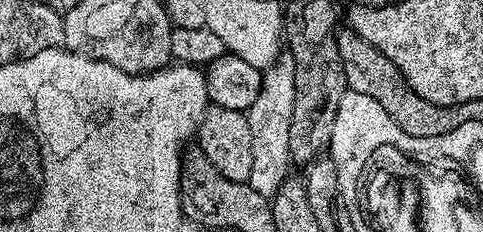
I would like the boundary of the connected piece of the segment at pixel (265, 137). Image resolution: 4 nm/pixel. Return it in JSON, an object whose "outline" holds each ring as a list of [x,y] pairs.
{"outline":[[[289,53],[279,56],[279,62],[263,72],[261,93],[257,101],[245,113],[249,121],[249,133],[253,133],[253,170],[247,182],[257,193],[268,197],[275,195],[277,189],[292,174],[293,160],[291,142],[289,141],[289,125],[293,125],[293,101],[297,97],[297,73],[295,62]]]}

